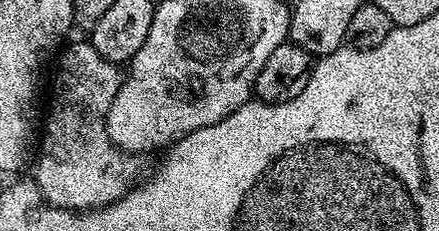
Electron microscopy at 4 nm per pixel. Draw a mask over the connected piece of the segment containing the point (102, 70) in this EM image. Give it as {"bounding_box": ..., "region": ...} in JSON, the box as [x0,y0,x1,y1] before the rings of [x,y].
{"bounding_box":[33,42,142,208],"region":[[[90,42],[69,44],[58,53],[55,93],[47,112],[47,133],[41,136],[43,149],[35,164],[33,183],[52,208],[103,208],[140,183],[142,159],[115,147],[107,137],[107,111],[121,83],[120,65],[101,58]]]}

